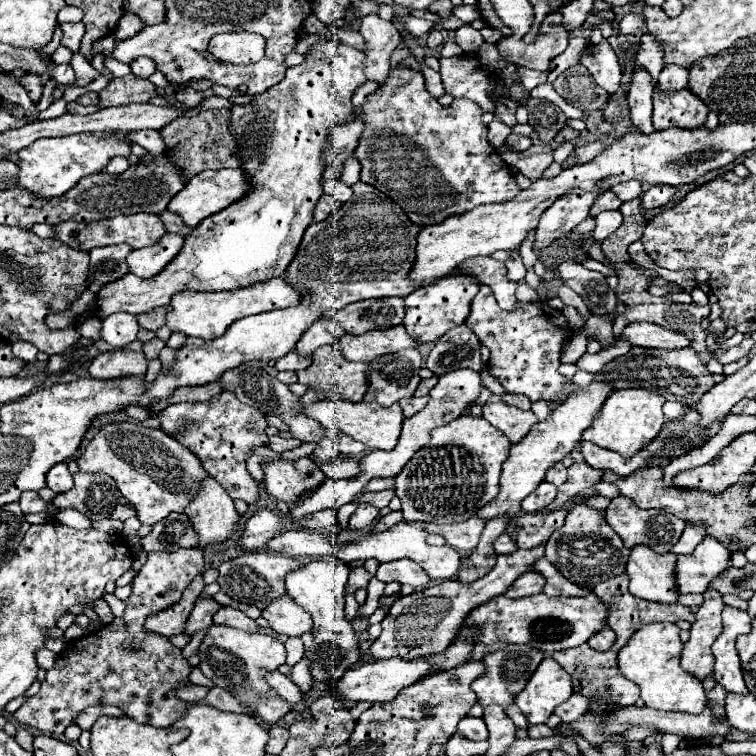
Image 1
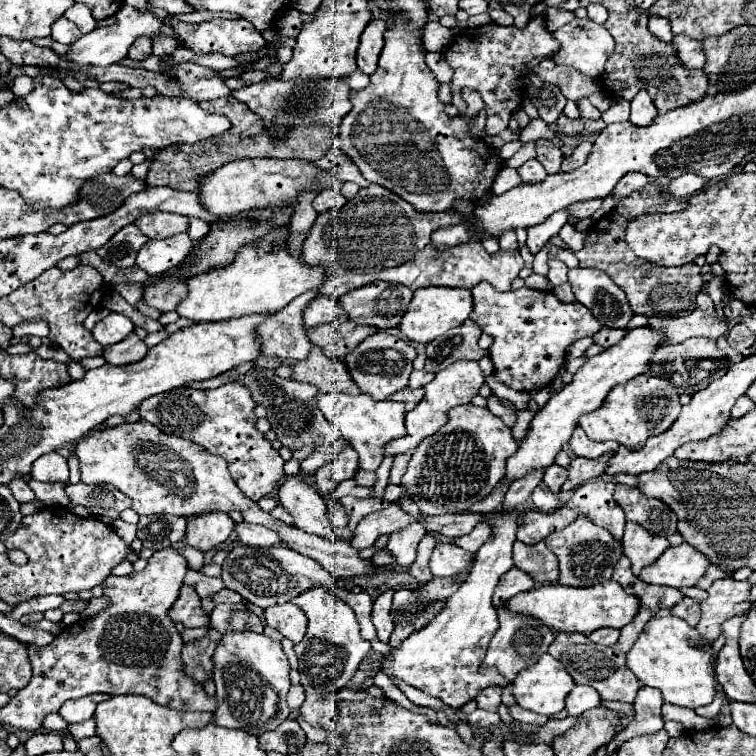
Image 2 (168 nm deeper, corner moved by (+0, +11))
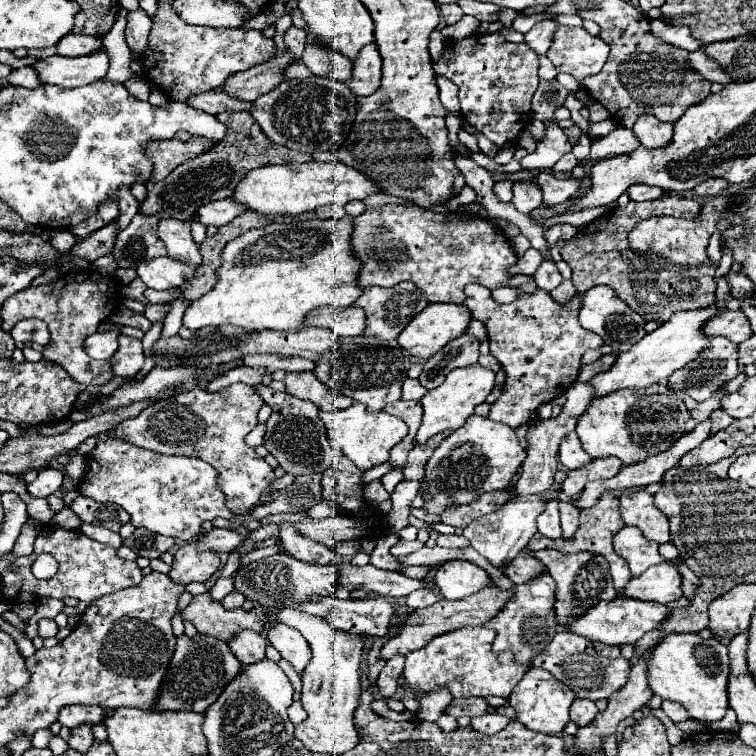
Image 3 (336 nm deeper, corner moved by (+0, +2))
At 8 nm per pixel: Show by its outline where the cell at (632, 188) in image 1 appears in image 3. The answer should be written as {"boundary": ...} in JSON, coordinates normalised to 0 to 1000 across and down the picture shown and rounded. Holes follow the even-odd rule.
{"boundary":[[[840,243],[840,246],[835,246],[835,251],[829,251],[829,257],[832,257],[835,265],[851,267],[851,265],[866,265],[866,262],[872,262],[872,257],[877,257],[877,251],[864,249],[864,246],[845,246],[845,243]]]}

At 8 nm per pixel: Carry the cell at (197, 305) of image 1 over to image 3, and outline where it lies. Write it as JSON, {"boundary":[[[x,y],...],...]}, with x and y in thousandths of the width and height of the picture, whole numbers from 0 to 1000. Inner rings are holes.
{"boundary":[[[403,291],[385,296],[356,296],[343,304],[306,317],[292,333],[292,352],[284,360],[287,376],[269,394],[258,397],[242,418],[242,431],[263,437],[271,431],[308,429],[327,439],[345,437],[393,437],[409,410],[422,405],[462,405],[480,386],[472,378],[475,344],[467,341],[462,328],[464,291]]]}

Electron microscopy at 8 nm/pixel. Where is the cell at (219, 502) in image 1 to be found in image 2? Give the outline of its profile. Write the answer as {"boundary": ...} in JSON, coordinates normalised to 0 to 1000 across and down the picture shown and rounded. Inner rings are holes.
{"boundary":[[[300,679],[261,681],[247,689],[245,718],[271,731],[271,729],[279,729],[282,724],[292,721],[306,708],[308,697],[311,697],[311,692],[303,687]]]}

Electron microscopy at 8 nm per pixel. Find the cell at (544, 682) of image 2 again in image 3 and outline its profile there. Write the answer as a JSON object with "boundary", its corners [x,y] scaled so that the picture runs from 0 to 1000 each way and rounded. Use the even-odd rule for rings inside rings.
{"boundary":[[[702,881],[694,889],[689,902],[681,907],[681,913],[673,921],[673,931],[684,942],[687,955],[718,971],[739,971],[747,963],[747,958],[753,955],[753,934],[758,931],[758,926],[761,926],[761,918],[753,907],[739,902],[724,886],[708,884],[708,881]]]}

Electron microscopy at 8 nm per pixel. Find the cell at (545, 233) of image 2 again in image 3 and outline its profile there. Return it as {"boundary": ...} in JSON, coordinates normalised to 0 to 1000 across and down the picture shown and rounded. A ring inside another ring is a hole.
{"boundary":[[[700,328],[687,347],[681,349],[681,357],[676,357],[676,362],[708,362],[708,357],[713,354],[713,349],[718,347],[718,339],[713,336],[713,331]]]}

